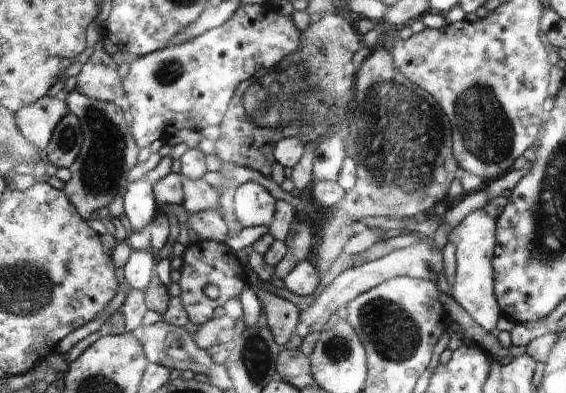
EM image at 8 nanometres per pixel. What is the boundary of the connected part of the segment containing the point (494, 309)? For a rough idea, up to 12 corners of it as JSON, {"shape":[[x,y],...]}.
{"shape":[[485,209],[447,235],[456,273],[449,295],[487,331],[495,297],[496,219]]}

